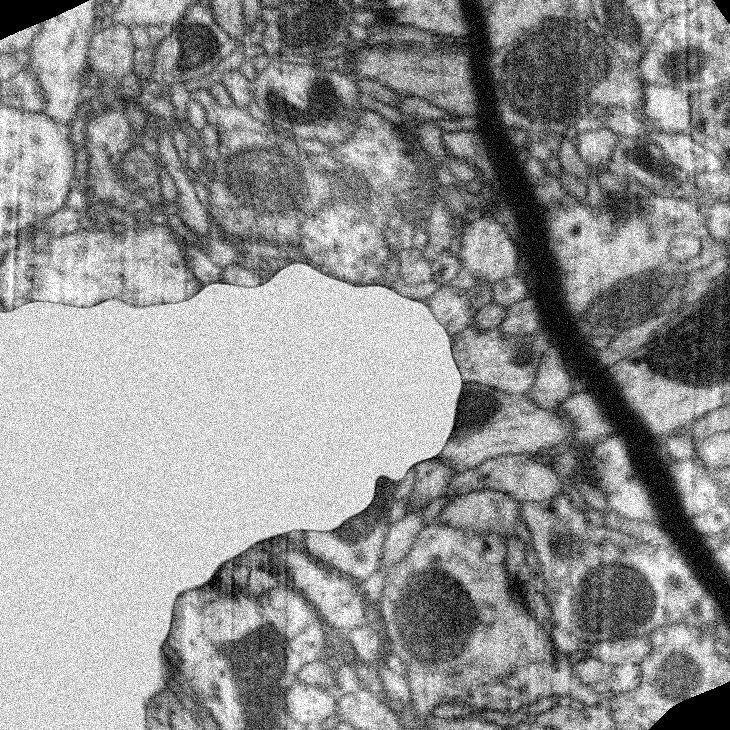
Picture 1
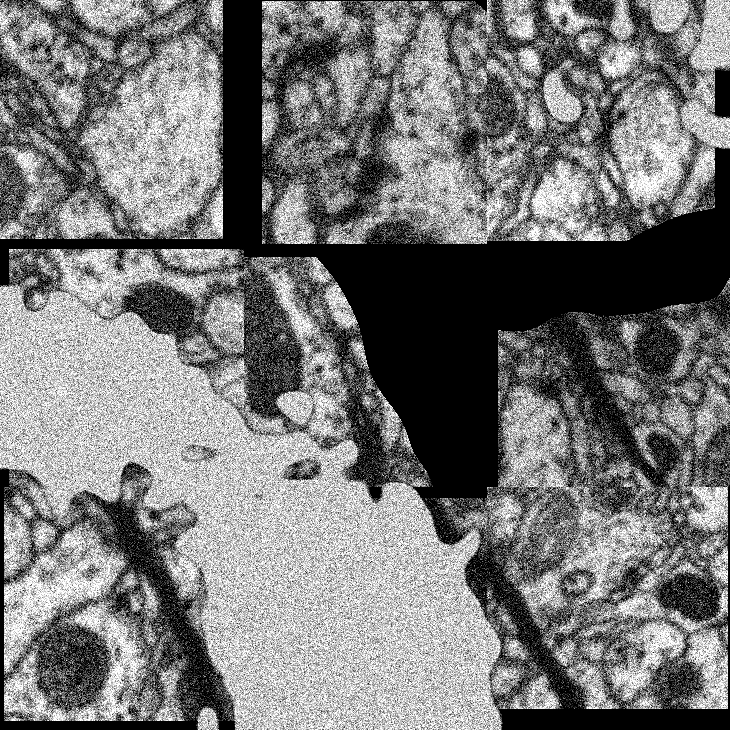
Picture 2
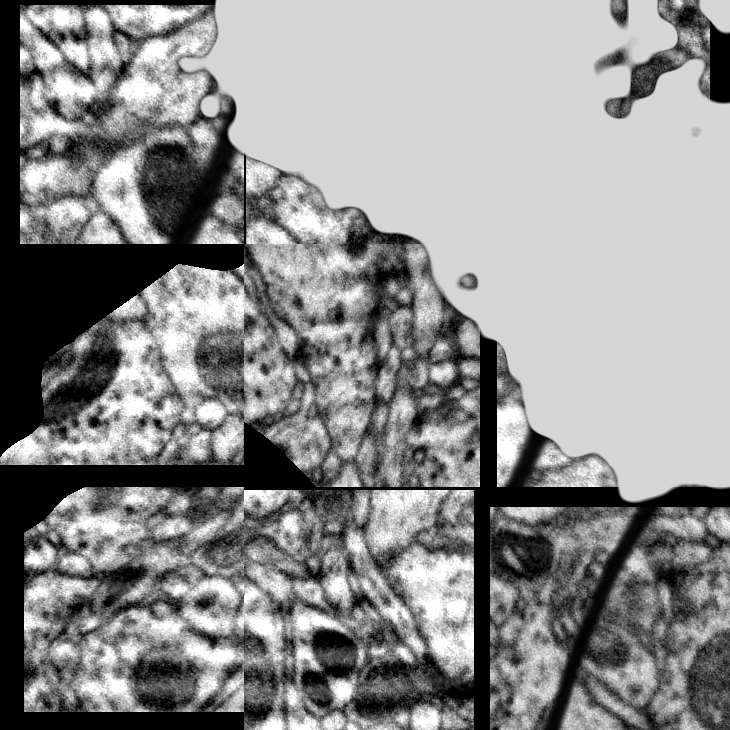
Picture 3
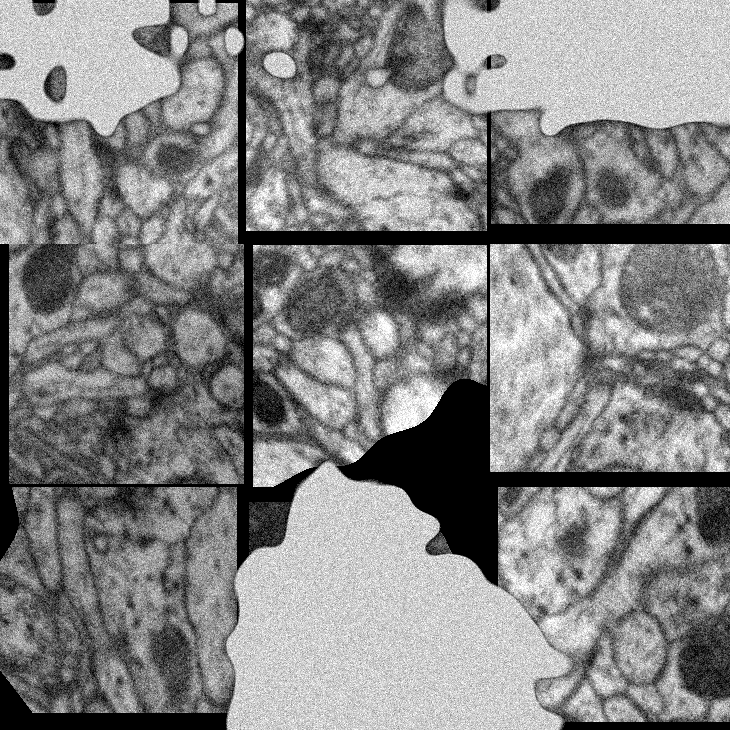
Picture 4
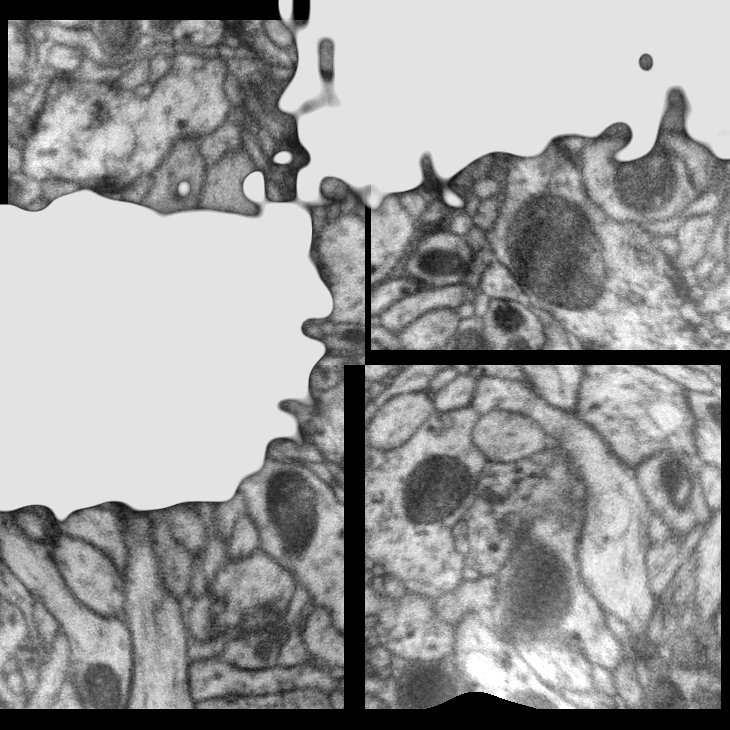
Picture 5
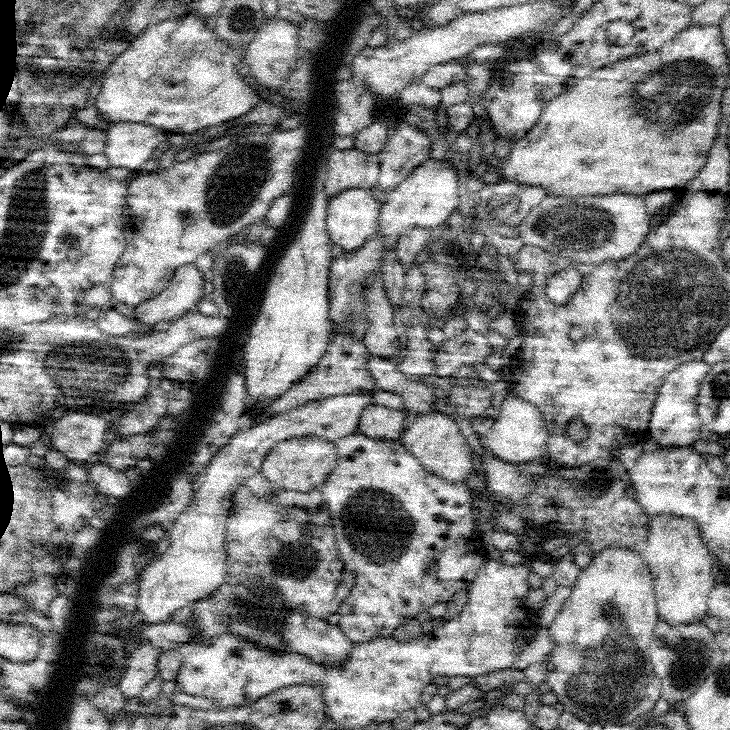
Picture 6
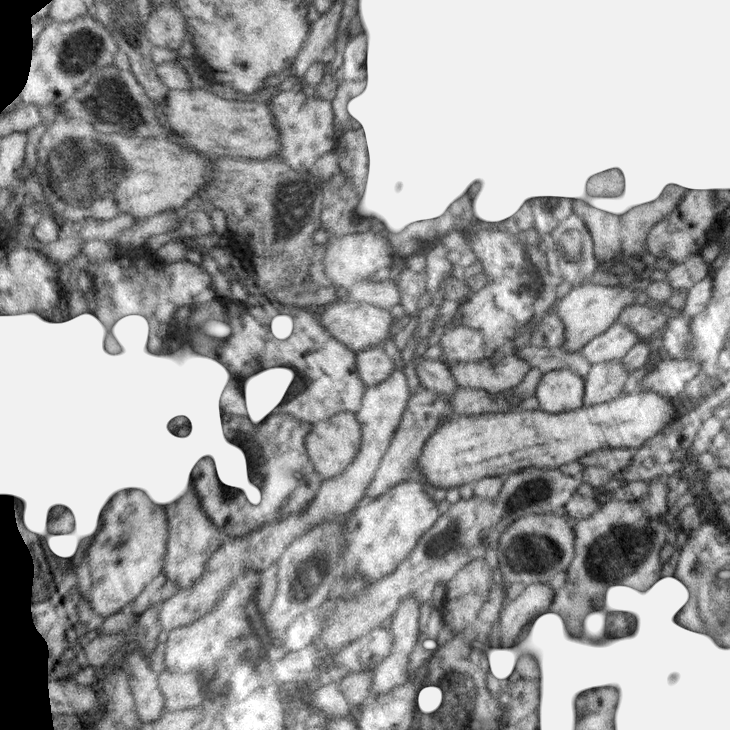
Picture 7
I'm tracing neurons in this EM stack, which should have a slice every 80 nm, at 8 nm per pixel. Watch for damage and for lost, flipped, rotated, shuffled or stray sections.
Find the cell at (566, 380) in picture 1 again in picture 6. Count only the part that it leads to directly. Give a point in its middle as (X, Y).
(380, 423)

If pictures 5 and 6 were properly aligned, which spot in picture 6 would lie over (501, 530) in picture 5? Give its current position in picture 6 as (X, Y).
(303, 565)

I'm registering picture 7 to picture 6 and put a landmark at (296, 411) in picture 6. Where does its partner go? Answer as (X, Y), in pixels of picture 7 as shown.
(386, 440)

